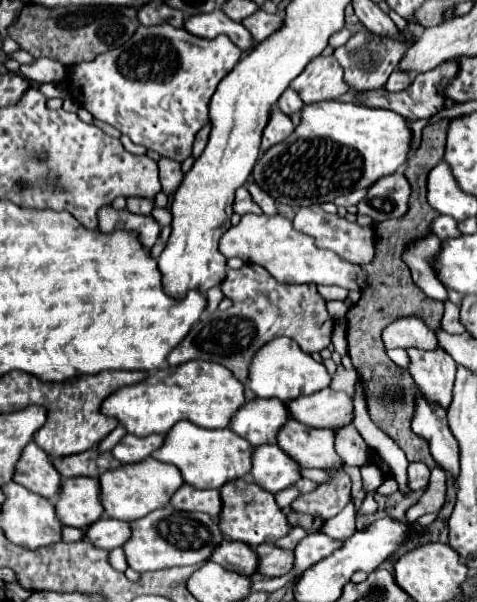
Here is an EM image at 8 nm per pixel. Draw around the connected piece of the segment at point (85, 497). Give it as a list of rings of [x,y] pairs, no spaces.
[[[82,476],[64,478],[54,510],[64,526],[74,526],[82,530],[88,524],[96,522],[104,512],[98,498],[98,482]]]

